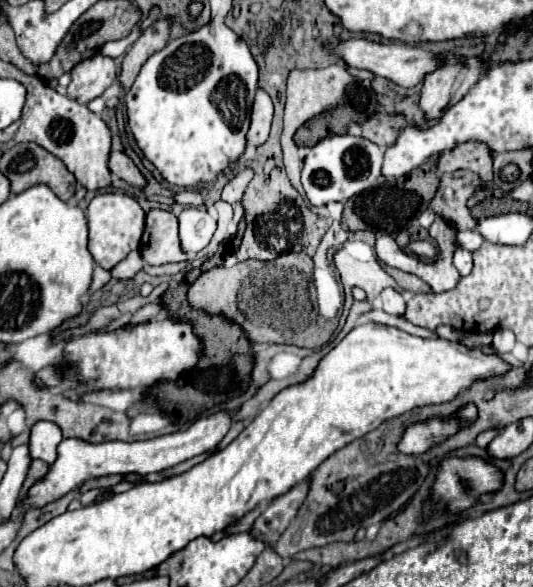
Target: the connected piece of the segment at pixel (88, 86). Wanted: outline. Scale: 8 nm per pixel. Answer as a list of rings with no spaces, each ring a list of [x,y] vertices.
[[[97,54],[91,60],[83,60],[71,70],[71,84],[67,86],[67,96],[79,104],[87,104],[89,100],[101,96],[115,78],[115,60]]]

